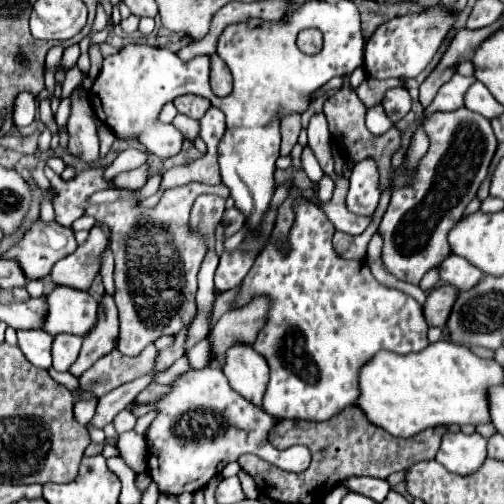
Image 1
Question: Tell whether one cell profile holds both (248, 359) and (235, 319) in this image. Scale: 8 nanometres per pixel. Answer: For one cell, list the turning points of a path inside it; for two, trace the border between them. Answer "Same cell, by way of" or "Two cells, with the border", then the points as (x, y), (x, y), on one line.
Two cells, with the border (220, 367), (224, 365), (225, 353), (229, 351), (229, 349), (233, 347), (235, 343), (246, 343), (249, 345), (253, 345)

